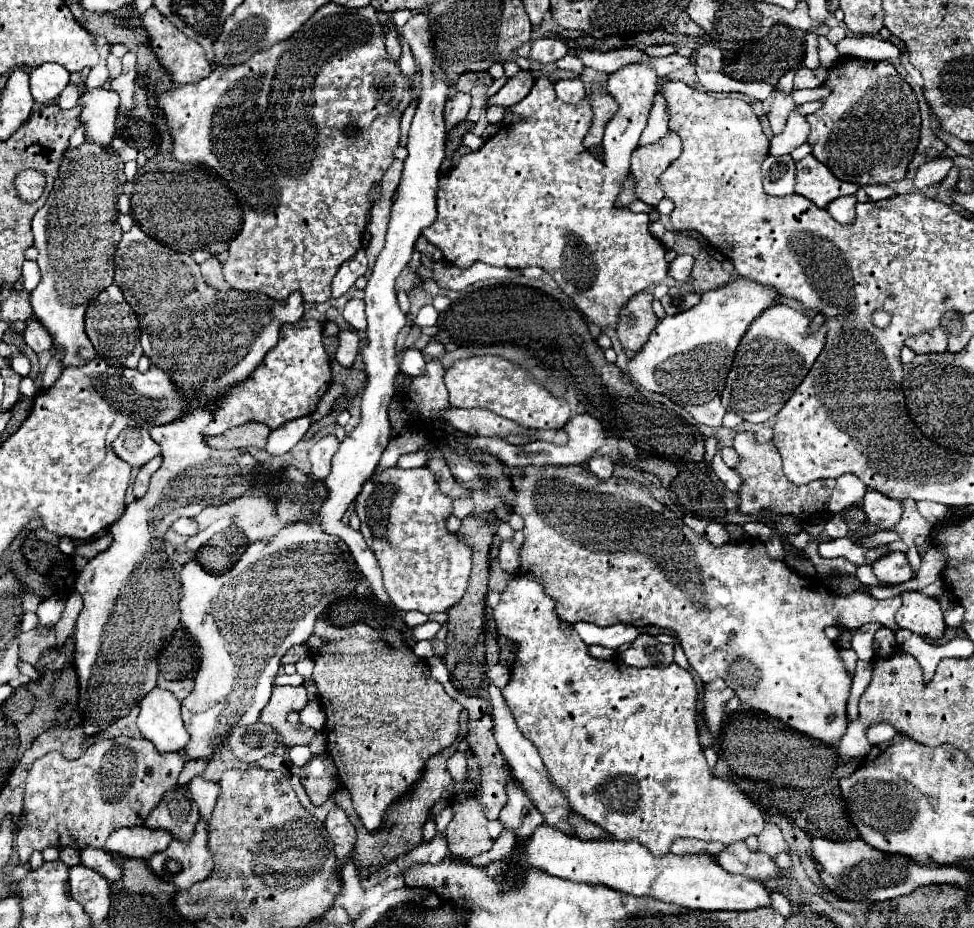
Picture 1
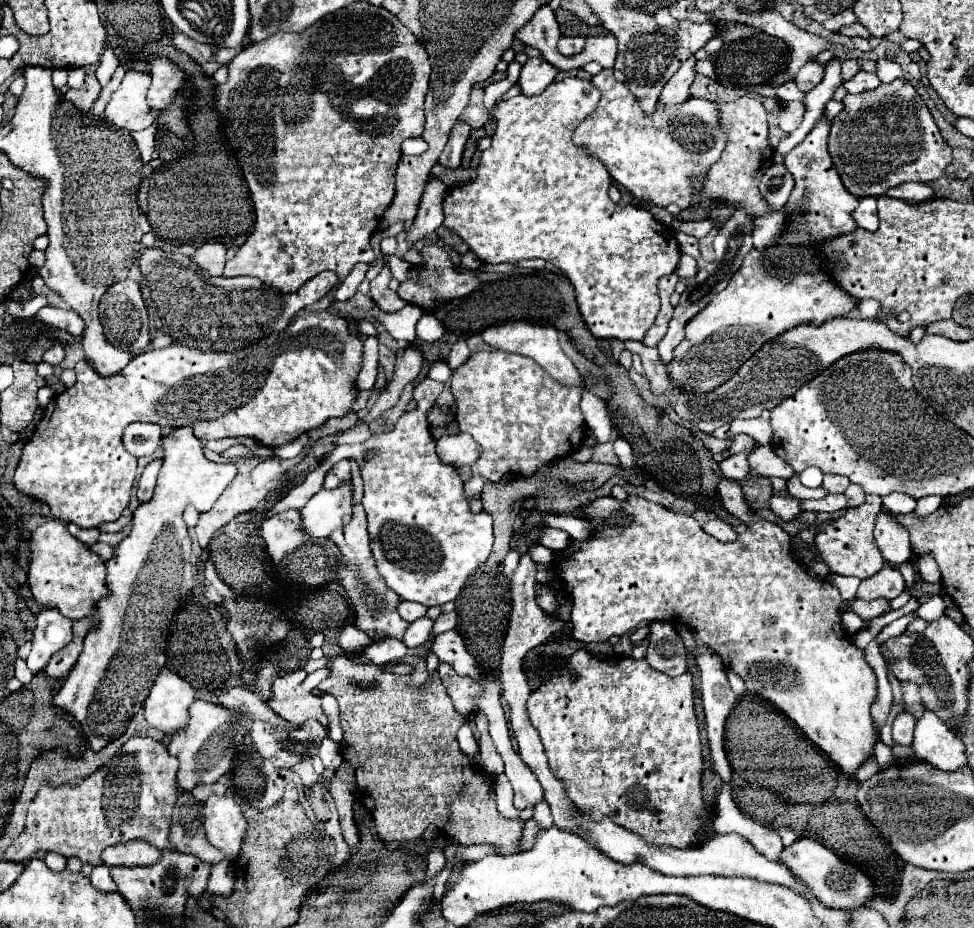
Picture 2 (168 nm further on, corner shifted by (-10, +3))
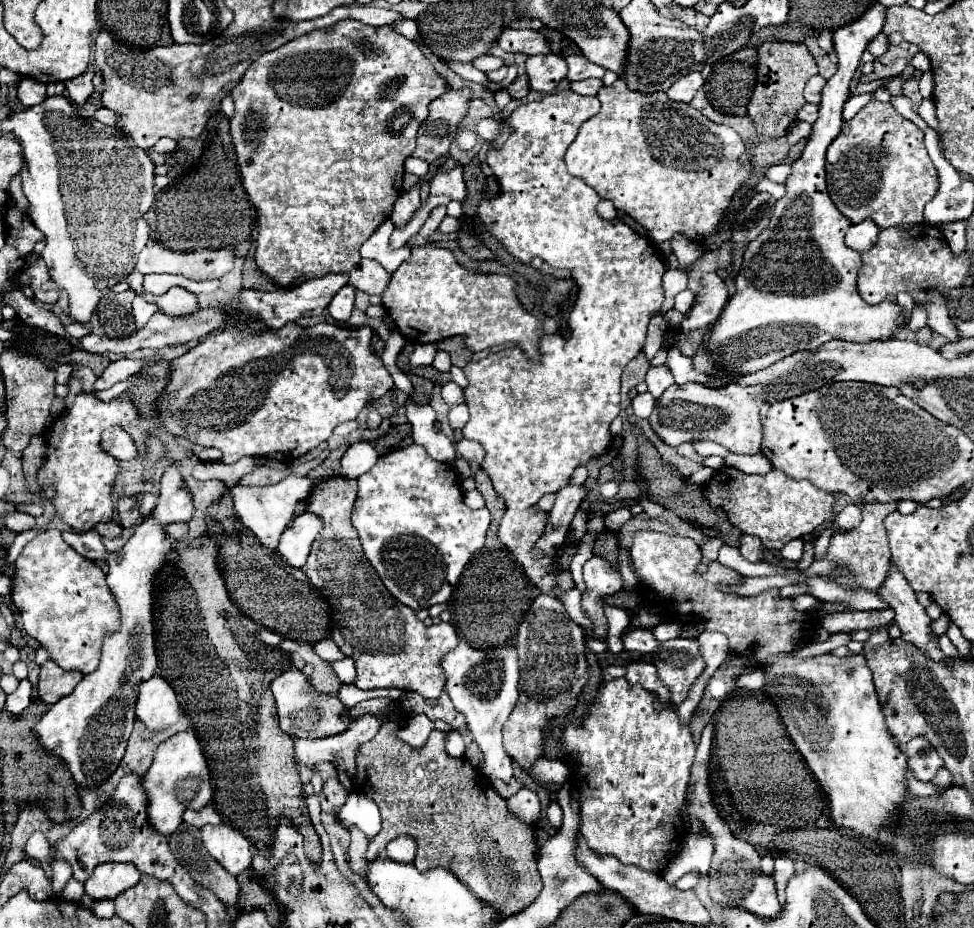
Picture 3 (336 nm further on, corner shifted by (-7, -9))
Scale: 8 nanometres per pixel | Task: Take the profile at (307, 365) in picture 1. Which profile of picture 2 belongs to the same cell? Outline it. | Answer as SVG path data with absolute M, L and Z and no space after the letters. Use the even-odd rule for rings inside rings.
M317 311L295 315L281 333L249 345L241 351L203 351L187 345L145 351L113 377L101 377L87 361L75 365L77 383L57 395L45 409L33 437L23 447L15 471L15 489L23 495L45 501L55 519L85 529L117 521L129 505L131 487L137 477L137 459L121 449L123 429L133 423L159 423L161 427L191 427L199 439L251 437L265 447L281 447L299 435L321 427L333 417L343 417L357 401L357 373L361 369L363 339L349 331L349 321Z

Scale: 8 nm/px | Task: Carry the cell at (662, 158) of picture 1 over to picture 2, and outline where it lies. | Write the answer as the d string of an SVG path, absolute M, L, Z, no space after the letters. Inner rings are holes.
M603 69L593 77L593 85L601 91L601 99L595 111L579 125L573 133L573 143L583 147L591 157L599 159L611 177L623 185L633 197L651 201L657 207L667 207L669 203L679 205L681 209L689 209L693 205L693 195L703 189L705 173L709 165L713 165L727 141L727 129L721 125L721 117L717 117L717 103L689 97L689 101L673 107L655 107L653 115L647 115L637 97L627 89L627 85L615 81L613 69Z

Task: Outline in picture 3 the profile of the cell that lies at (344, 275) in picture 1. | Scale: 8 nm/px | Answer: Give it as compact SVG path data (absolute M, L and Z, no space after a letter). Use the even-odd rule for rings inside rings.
M346 285L344 289L340 289L340 291L334 295L332 303L328 305L328 313L330 313L336 321L346 323L348 317L350 317L350 313L352 313L352 307L354 307L354 295L356 295L354 285Z

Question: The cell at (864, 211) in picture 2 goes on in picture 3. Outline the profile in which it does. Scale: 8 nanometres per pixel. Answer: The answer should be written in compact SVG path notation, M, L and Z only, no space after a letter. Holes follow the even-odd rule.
M862 221L850 227L850 231L846 233L846 245L856 249L858 253L870 249L876 243L876 235L878 235L878 227L874 221Z

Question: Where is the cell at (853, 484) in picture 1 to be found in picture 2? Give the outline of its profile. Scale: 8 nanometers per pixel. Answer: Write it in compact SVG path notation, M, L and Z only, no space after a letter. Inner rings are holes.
M849 485L847 491L845 491L845 497L847 497L849 507L859 507L865 501L865 493L859 485Z

